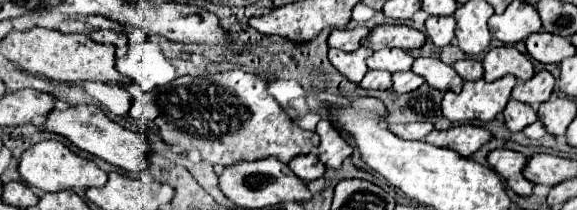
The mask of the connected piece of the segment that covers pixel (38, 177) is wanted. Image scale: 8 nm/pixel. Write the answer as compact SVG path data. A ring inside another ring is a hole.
M46 139L46 141L40 141L40 143L32 145L30 149L26 149L20 157L18 173L24 183L38 187L42 191L48 191L48 193L74 189L74 187L78 187L78 189L102 187L106 183L106 173L94 161L72 153L64 143L60 143L56 139Z

